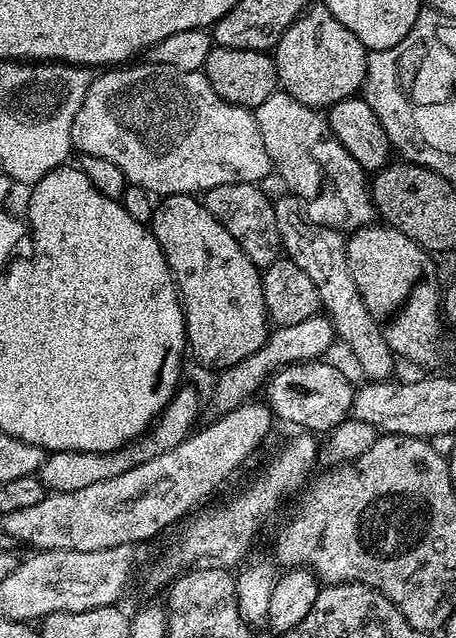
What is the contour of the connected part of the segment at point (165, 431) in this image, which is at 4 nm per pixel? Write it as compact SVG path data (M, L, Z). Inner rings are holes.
M182 383L177 391L173 393L169 400L169 405L164 408L152 425L151 434L146 434L134 440L132 444L126 447L116 448L114 452L76 452L75 450L67 450L66 452L48 453L39 473L41 483L45 485L49 492L74 492L75 490L83 490L83 486L91 486L91 482L103 482L107 478L127 474L127 470L131 470L143 462L151 462L153 458L159 458L159 454L167 454L167 450L175 450L175 446L179 446L194 431L195 425L193 423L196 422L197 415L200 412L201 396L197 393L196 386Z

